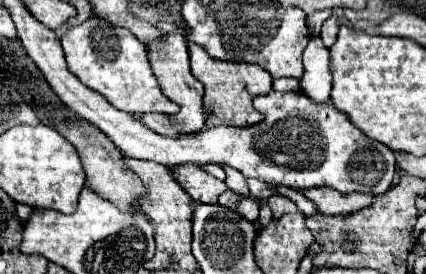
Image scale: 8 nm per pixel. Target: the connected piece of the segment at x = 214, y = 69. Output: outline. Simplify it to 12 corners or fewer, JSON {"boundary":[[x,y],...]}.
{"boundary":[[188,45],[192,75],[204,85],[206,127],[262,121],[252,99],[272,91],[254,63],[216,61]]}

